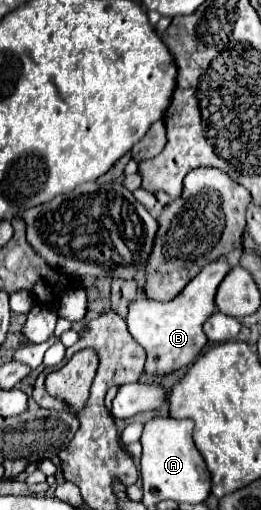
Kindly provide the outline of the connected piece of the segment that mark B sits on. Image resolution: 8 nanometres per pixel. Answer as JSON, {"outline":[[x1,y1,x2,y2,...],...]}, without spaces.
{"outline":[[218,258,206,264,200,274,188,282,188,286,170,302,156,302,148,298,138,298,130,304,128,312,128,330,132,338,146,350,146,372,152,376,162,376,182,366,188,366,196,354,208,342,206,334,202,334,204,322,216,312,214,296,218,284,230,272,230,264,226,258]]}

